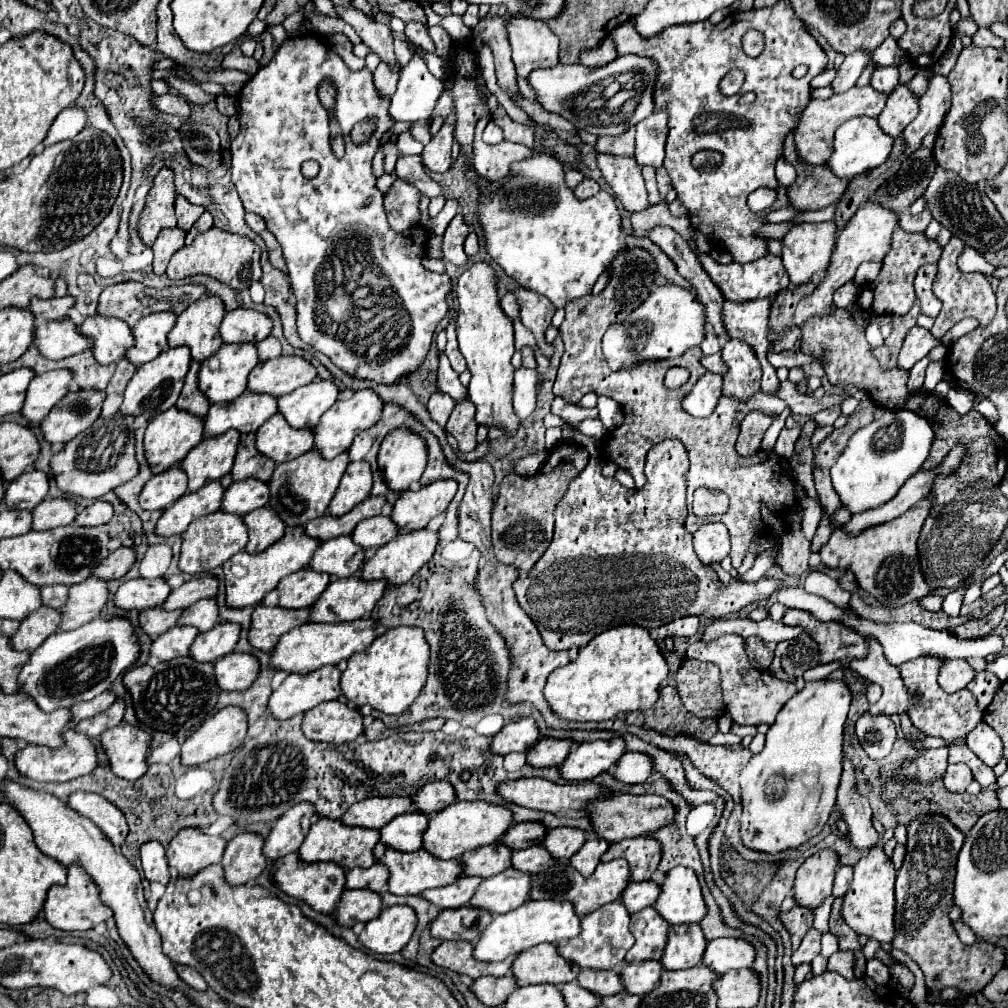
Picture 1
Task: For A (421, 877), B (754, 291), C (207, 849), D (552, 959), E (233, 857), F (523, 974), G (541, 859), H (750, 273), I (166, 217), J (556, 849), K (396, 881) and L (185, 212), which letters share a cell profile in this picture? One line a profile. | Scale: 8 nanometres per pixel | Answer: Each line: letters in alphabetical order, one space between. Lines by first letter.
A K
B H
C
D F
E
G
I
J
L

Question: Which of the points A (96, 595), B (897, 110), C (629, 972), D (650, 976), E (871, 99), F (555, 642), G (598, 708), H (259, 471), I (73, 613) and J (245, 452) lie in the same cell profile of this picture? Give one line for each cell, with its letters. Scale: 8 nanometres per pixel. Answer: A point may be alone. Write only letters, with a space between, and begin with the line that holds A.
A I
B
C D
E
F
G
H J

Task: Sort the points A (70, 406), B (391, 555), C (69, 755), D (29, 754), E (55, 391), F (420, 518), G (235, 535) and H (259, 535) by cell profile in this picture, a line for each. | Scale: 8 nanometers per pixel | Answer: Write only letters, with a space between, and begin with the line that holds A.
A
B
C D
E
F
G
H

